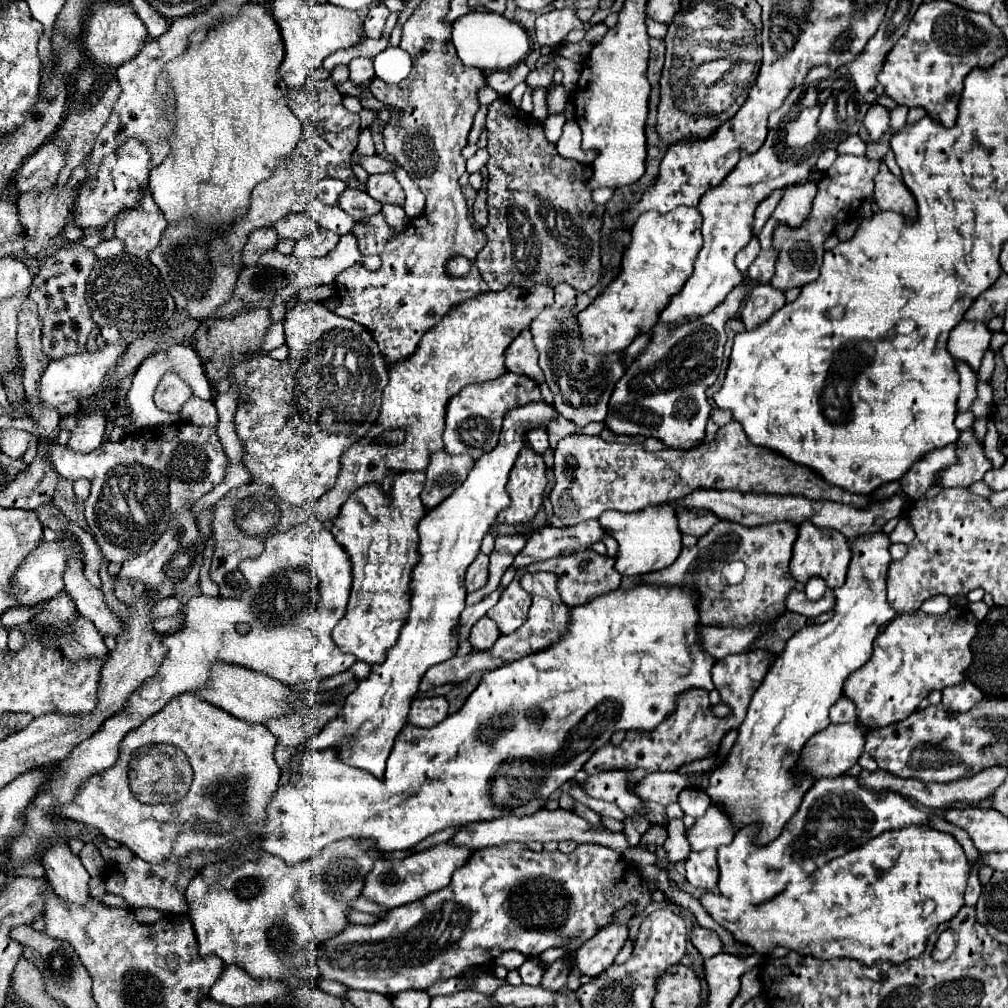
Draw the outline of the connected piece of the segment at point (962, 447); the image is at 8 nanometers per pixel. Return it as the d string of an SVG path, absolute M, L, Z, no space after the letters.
M974 428L962 430L956 442L958 462L938 472L936 486L940 488L968 488L970 484L982 480L984 472L992 470L992 462L984 454L984 442L976 438Z

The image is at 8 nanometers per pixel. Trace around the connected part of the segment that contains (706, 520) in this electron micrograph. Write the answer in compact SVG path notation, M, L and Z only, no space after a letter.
M676 508L676 516L678 516L678 528L686 534L696 536L696 538L704 536L718 522L718 518L708 510Z

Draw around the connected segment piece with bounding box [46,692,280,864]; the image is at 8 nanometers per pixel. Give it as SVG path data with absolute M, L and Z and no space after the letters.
M180 694L176 696L170 704L166 704L158 714L150 716L144 724L140 724L138 728L130 730L124 740L120 742L120 756L116 760L116 764L96 776L90 776L88 780L82 782L82 786L78 788L76 796L72 802L66 802L66 804L58 804L54 808L48 808L46 812L50 816L56 816L56 818L62 818L62 820L74 820L74 822L80 822L80 824L86 824L90 828L96 828L102 836L110 838L110 840L116 840L118 844L124 844L128 846L138 858L150 862L150 864L162 864L164 860L170 858L172 854L172 846L176 842L176 836L180 832L186 832L202 822L210 822L216 826L218 832L230 832L234 826L238 824L246 824L246 826L252 826L252 824L258 824L266 818L266 804L270 802L272 794L276 792L278 788L278 780L280 780L280 768L278 764L274 762L274 746L276 746L276 736L264 726L264 724L252 724L252 722L244 722L216 706L210 706L208 702L202 702L198 698L194 698L194 694Z

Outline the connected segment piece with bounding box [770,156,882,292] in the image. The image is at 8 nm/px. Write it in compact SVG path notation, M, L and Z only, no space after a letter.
M838 156L838 160L828 168L824 178L818 182L818 194L814 198L814 206L806 216L804 224L792 228L788 224L778 224L774 230L774 250L776 250L776 274L770 284L782 292L794 286L804 286L818 278L822 256L824 256L824 242L834 232L834 228L852 218L858 206L872 196L874 192L874 176L878 174L882 160L870 160L868 156Z

